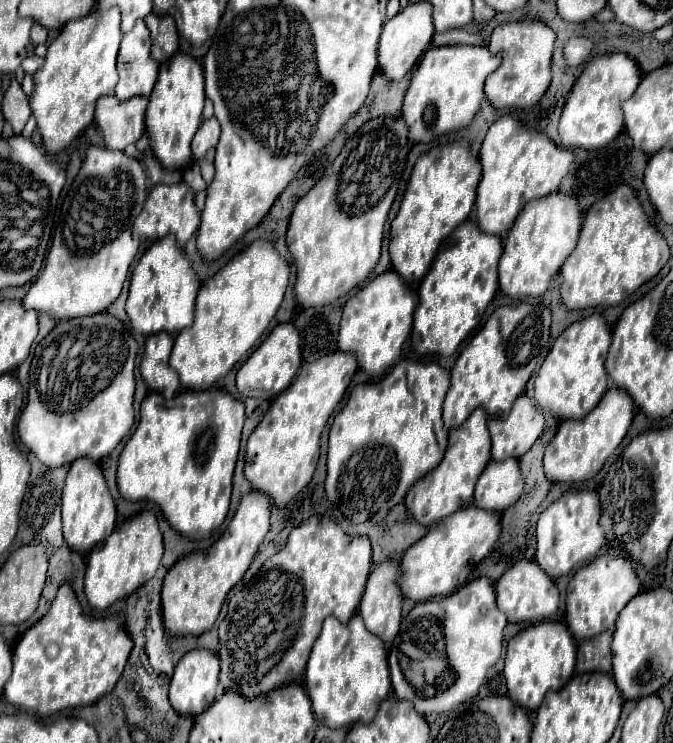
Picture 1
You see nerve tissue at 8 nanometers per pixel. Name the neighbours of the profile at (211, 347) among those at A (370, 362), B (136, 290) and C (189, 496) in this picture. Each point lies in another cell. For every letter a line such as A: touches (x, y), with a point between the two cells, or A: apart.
A: apart
B: touches (193, 312)
C: touches (197, 391)

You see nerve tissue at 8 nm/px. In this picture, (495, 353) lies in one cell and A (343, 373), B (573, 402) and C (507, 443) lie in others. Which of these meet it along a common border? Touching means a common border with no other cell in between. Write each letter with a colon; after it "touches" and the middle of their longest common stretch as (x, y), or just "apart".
A: apart
B: touches (545, 357)
C: touches (509, 411)

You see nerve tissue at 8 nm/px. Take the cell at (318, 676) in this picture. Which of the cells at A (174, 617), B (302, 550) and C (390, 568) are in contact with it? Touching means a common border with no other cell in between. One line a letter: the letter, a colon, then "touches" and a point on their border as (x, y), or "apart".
A: apart
B: touches (319, 634)
C: touches (371, 631)

